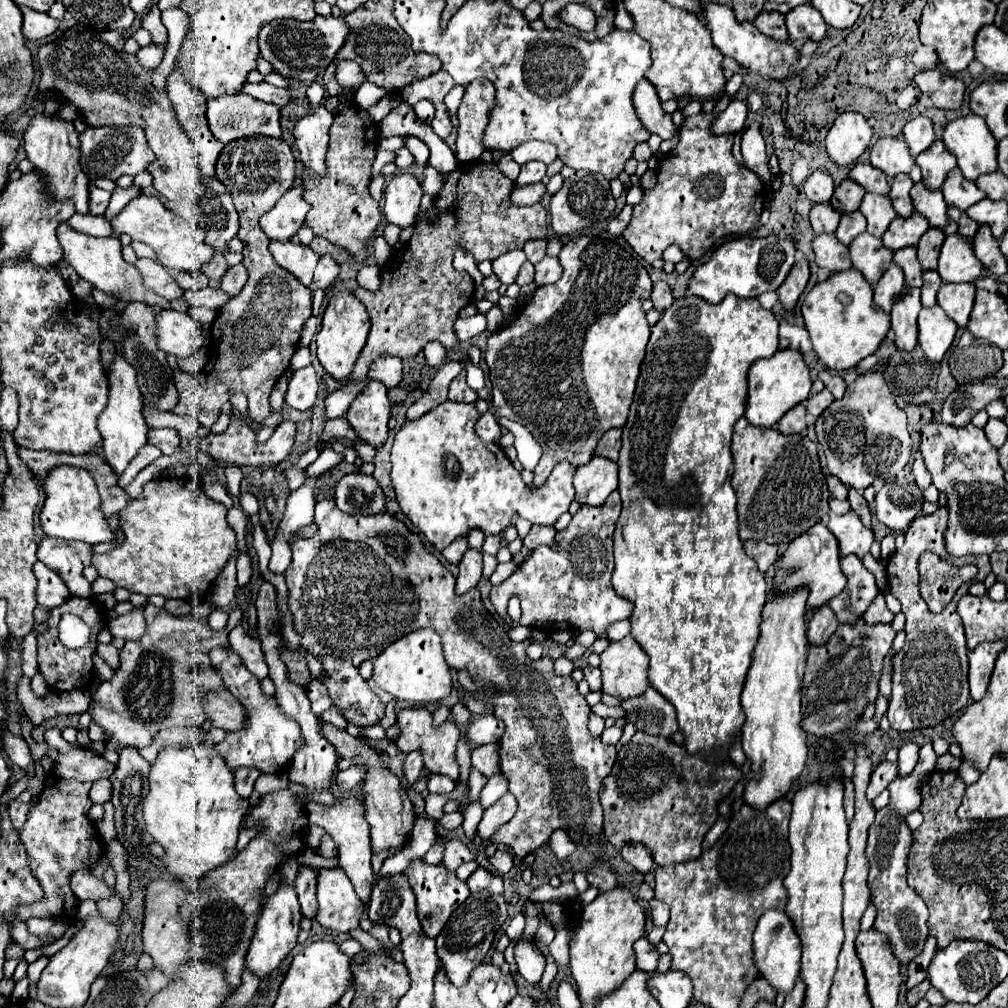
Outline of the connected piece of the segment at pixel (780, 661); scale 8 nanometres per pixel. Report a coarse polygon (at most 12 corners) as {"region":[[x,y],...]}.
{"region":[[768,597],[742,707],[764,809],[808,757],[800,729],[806,599]]}

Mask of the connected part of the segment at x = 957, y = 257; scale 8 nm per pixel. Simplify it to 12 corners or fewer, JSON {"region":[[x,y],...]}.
{"region":[[948,235],[936,271],[944,283],[982,273],[968,239]]}

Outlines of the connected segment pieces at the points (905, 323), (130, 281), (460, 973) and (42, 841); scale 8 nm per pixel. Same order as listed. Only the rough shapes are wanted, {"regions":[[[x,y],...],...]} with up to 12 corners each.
{"regions":[[[904,289],[892,307],[896,347],[918,343],[920,289]],[[60,223],[68,263],[122,301],[170,307],[122,259],[118,237],[92,237]],[[472,893],[436,937],[454,985],[488,955],[502,895]],[[88,747],[58,749],[20,831],[44,897],[16,915],[72,923],[70,877],[106,851],[88,791],[116,765]]]}

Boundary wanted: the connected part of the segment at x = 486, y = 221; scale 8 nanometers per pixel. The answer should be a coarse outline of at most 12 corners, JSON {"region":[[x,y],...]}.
{"region":[[492,163],[452,173],[414,237],[354,295],[372,361],[458,345],[472,301],[456,245],[480,263],[546,237],[542,205],[514,207]]}

